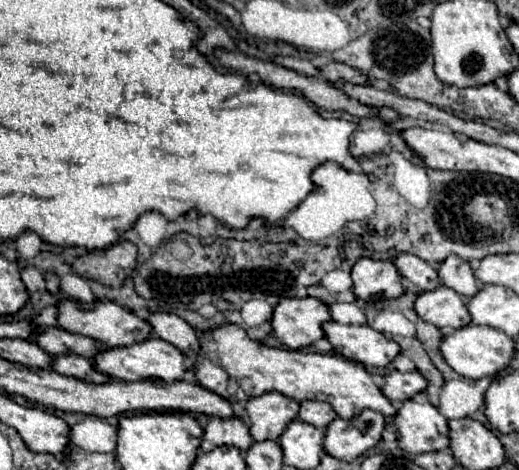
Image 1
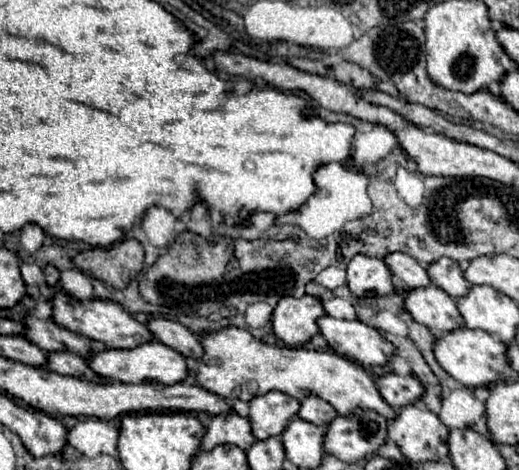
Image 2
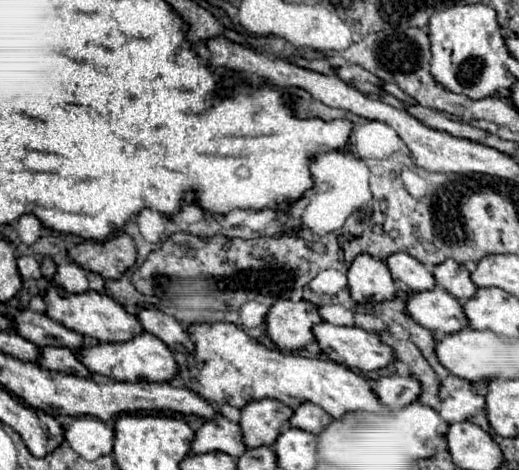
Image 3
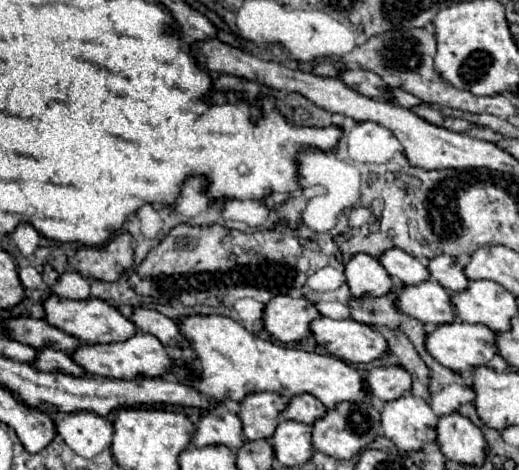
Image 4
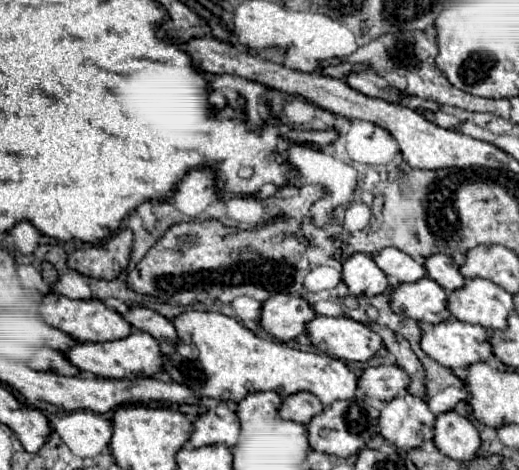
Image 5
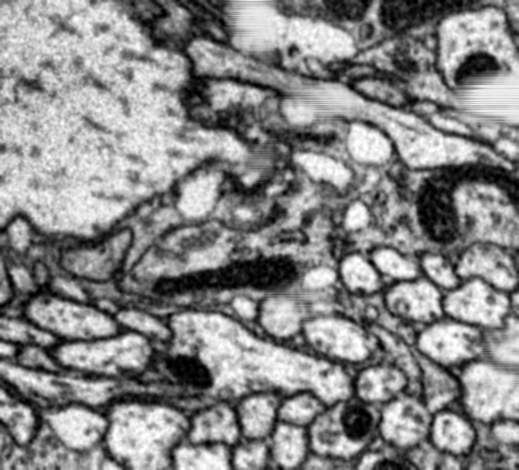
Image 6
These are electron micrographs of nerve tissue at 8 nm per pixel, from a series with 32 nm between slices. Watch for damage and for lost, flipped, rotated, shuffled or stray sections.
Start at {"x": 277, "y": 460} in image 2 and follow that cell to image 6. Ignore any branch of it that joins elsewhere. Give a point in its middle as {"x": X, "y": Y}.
{"x": 252, "y": 457}

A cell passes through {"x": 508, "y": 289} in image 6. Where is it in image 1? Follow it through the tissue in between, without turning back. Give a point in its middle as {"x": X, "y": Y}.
{"x": 517, "y": 272}

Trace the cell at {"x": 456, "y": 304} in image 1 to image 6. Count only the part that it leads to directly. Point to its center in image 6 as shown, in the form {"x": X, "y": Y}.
{"x": 422, "y": 301}

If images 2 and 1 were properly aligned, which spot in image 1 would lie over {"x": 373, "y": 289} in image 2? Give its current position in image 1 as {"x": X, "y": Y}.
{"x": 378, "y": 292}

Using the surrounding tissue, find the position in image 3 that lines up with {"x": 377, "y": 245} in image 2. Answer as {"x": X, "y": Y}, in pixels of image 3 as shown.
{"x": 382, "y": 246}

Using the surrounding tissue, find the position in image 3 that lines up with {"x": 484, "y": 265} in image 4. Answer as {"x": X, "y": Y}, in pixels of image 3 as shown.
{"x": 487, "y": 271}

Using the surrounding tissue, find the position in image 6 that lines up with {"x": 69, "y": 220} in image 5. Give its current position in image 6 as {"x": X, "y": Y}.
{"x": 65, "y": 220}

